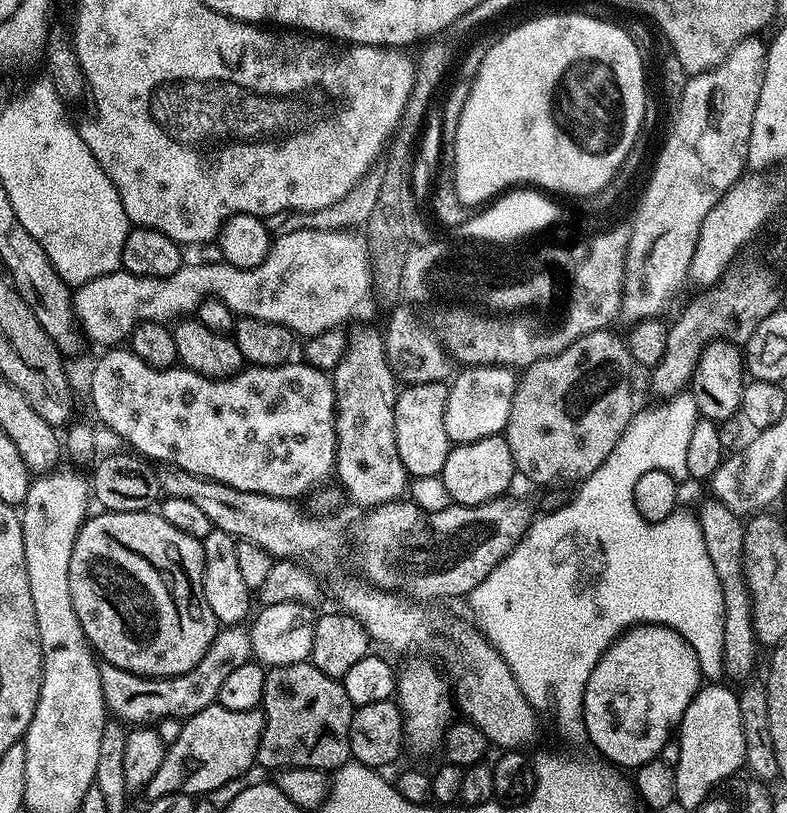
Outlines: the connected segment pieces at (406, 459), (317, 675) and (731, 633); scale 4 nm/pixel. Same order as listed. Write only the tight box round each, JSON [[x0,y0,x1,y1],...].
[[394,382,450,477],[256,662,354,770],[698,500,758,681]]

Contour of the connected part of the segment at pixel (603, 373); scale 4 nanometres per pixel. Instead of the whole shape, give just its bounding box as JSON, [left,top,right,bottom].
[503,330,634,485]

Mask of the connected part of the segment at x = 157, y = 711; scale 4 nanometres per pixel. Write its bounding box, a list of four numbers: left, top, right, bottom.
[100,626,252,726]

